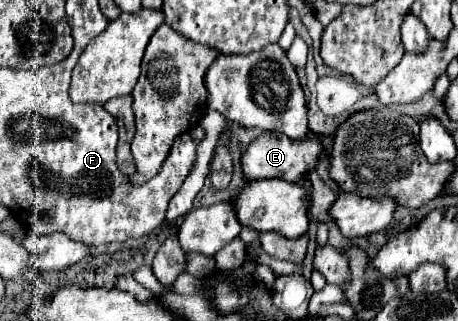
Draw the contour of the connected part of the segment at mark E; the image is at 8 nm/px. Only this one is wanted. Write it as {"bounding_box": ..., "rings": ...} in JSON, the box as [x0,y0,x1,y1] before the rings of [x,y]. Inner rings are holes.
{"bounding_box":[241,132,325,182],"rings":[[[263,132],[243,152],[241,166],[243,166],[243,174],[245,174],[247,180],[283,178],[283,180],[289,180],[289,182],[299,182],[303,176],[307,176],[311,170],[317,168],[317,162],[319,162],[319,156],[321,156],[323,150],[325,150],[325,146],[317,136],[293,140],[293,138],[289,138],[281,132]]]}

